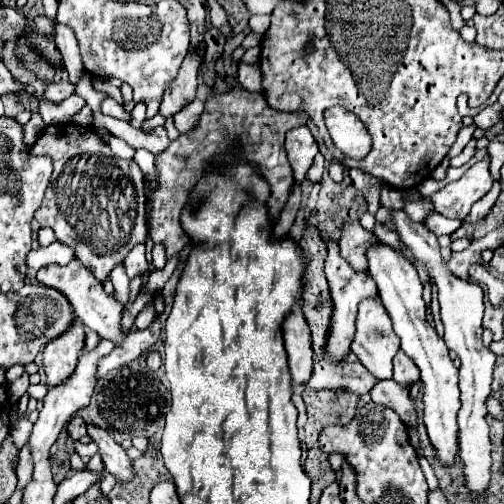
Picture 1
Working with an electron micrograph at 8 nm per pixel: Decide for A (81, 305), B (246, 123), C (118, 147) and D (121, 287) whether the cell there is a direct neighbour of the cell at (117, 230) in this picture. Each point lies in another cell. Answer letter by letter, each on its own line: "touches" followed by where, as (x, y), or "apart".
A: touches (88, 269)
B: touches (146, 207)
C: touches (114, 154)
D: touches (114, 267)

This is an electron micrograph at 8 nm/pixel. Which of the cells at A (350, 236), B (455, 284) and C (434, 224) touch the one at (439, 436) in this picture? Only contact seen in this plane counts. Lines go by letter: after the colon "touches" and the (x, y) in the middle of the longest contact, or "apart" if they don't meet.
A: touches (367, 257)
B: touches (458, 412)
C: apart

